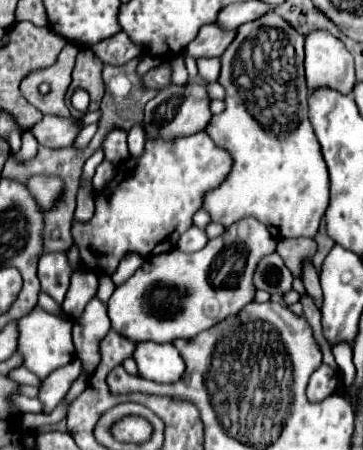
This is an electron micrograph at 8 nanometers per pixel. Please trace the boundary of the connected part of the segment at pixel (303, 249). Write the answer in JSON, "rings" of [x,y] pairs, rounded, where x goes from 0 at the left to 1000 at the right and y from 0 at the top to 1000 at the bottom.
{"rings":[[[771,531],[760,558],[782,576],[788,593],[810,607],[826,611],[826,584],[837,571],[860,571],[871,558],[865,531]]]}

